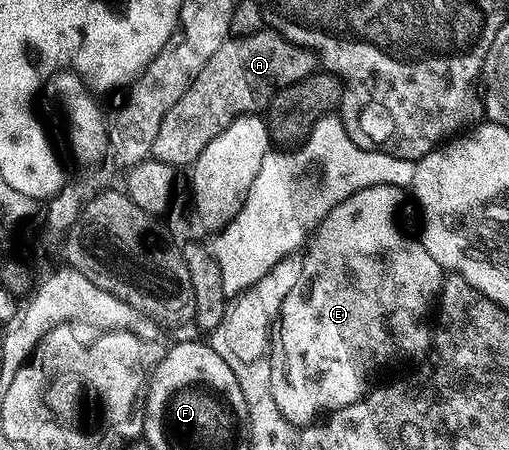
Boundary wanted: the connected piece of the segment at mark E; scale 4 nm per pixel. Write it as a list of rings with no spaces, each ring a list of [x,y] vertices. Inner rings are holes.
[[[373,185],[372,187],[366,187],[365,189],[361,189],[357,193],[353,193],[349,196],[345,201],[341,201],[341,205],[337,205],[327,214],[324,219],[319,222],[318,227],[315,228],[313,234],[309,239],[309,246],[305,251],[305,258],[303,261],[303,268],[301,269],[301,277],[297,281],[297,285],[293,285],[293,289],[291,292],[285,297],[285,301],[281,305],[281,309],[279,310],[279,317],[277,320],[277,347],[278,349],[272,350],[271,353],[271,388],[273,389],[273,401],[277,401],[277,412],[278,414],[283,415],[288,421],[292,423],[293,426],[297,429],[302,429],[318,420],[320,417],[326,417],[331,414],[332,411],[340,411],[341,409],[345,409],[349,405],[353,405],[356,403],[358,399],[362,399],[364,395],[367,394],[369,390],[369,382],[367,383],[367,378],[370,377],[371,371],[375,371],[378,367],[383,367],[387,362],[390,361],[394,355],[408,355],[409,358],[415,359],[418,355],[423,355],[432,350],[433,347],[433,327],[429,322],[427,323],[426,315],[427,310],[432,310],[433,304],[439,298],[439,290],[443,288],[443,281],[445,278],[445,272],[442,267],[437,265],[437,261],[433,261],[433,257],[429,257],[429,253],[424,249],[422,242],[416,241],[415,243],[411,239],[406,239],[405,236],[399,232],[399,227],[395,224],[395,210],[399,207],[399,202],[403,199],[404,192],[400,190],[400,188],[394,187],[393,185]]]

